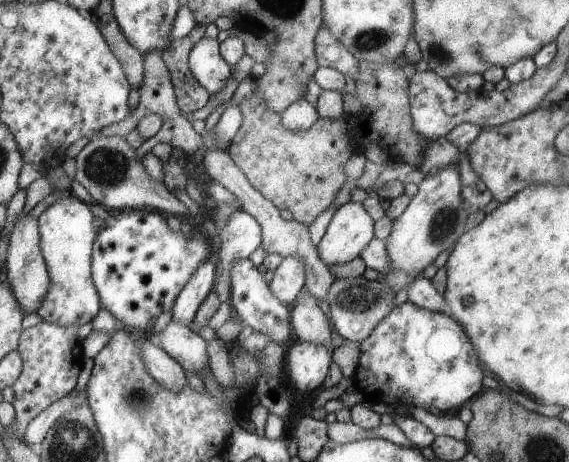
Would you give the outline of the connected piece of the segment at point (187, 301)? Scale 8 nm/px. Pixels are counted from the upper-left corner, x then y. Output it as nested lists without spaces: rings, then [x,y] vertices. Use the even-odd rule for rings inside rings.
[[[215,261],[202,262],[192,273],[191,279],[177,297],[173,309],[173,321],[188,326],[208,295],[213,291],[217,267]]]

